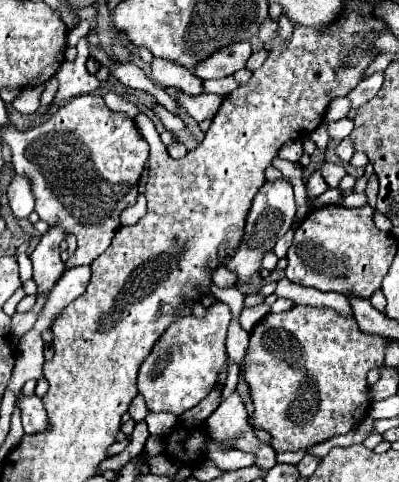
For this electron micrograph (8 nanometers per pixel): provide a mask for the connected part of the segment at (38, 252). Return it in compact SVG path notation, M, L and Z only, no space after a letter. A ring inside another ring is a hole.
M50 226L46 234L42 234L38 246L30 254L34 264L34 282L38 284L38 294L50 292L50 288L58 282L64 272L64 262L60 260L60 242L66 238L64 228Z

